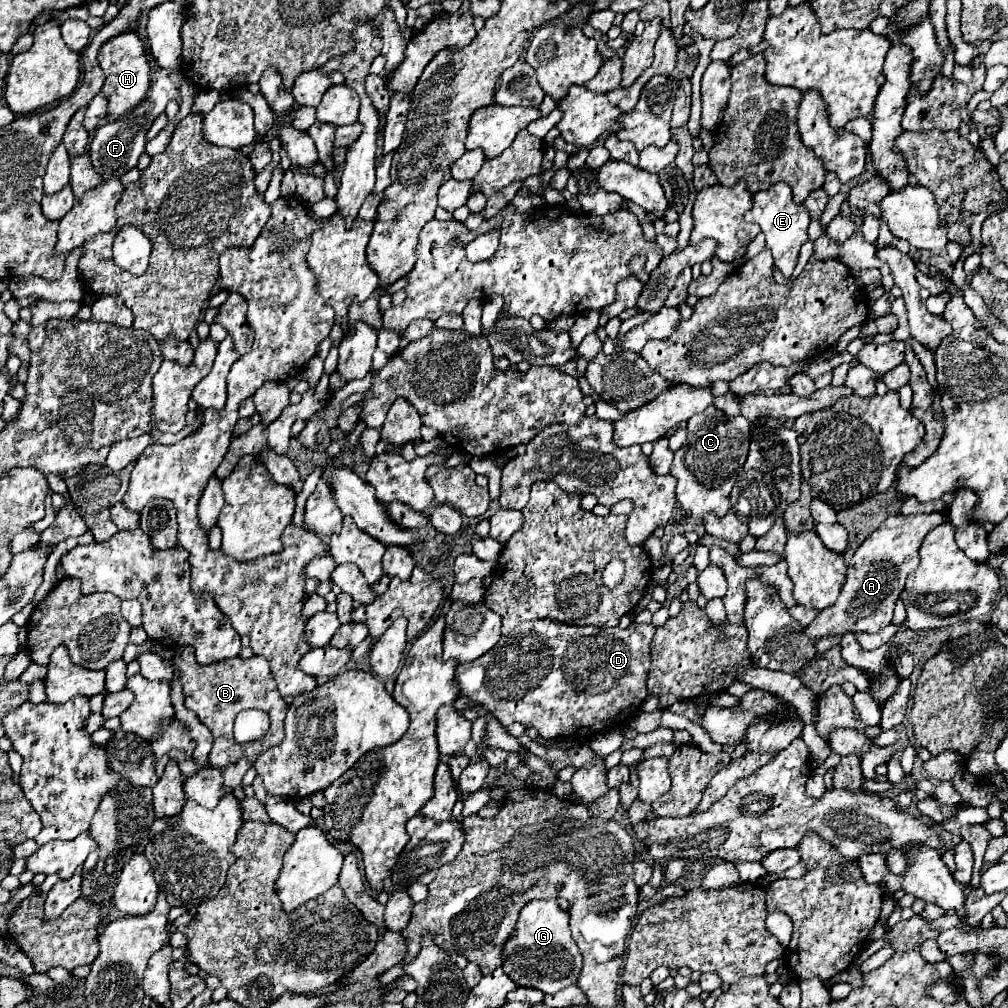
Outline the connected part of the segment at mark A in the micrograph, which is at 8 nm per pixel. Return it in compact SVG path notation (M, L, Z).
M939 512L913 514L913 516L889 516L873 534L853 554L847 566L847 582L841 588L837 602L817 614L817 618L807 626L805 634L813 638L823 638L841 632L879 632L893 618L893 608L899 594L905 588L905 580L913 568L919 564L919 546L927 532L947 518Z

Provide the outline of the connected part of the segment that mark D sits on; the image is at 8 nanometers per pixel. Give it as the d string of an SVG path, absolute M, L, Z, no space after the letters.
M531 620L531 622L521 622L509 636L503 636L497 644L497 648L493 648L493 652L487 652L485 656L481 656L481 660L473 660L467 664L459 664L455 670L455 680L459 682L459 688L465 696L469 696L473 702L481 704L483 708L487 708L505 728L513 722L519 722L523 726L533 726L539 736L543 738L571 738L571 736L597 736L607 728L619 726L623 722L627 722L635 712L641 710L641 704L647 698L647 672L651 666L651 658L649 658L649 644L653 640L653 632L655 626L653 624L637 624L633 622L629 628L597 628L597 626L569 626L569 624L561 624L555 620Z

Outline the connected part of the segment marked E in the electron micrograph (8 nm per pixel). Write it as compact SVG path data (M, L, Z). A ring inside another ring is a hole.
M779 182L779 184L773 184L769 190L761 190L761 192L753 194L753 208L745 214L745 220L761 226L761 232L767 236L767 248L773 252L775 266L783 272L785 278L789 278L797 266L801 246L809 240L807 208L803 204L795 204L791 188L785 182Z

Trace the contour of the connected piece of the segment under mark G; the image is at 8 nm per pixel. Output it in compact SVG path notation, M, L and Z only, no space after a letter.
M531 900L521 908L513 936L501 950L503 970L517 986L537 988L545 994L555 994L577 982L581 972L581 952L571 938L569 914L559 908L557 900Z

